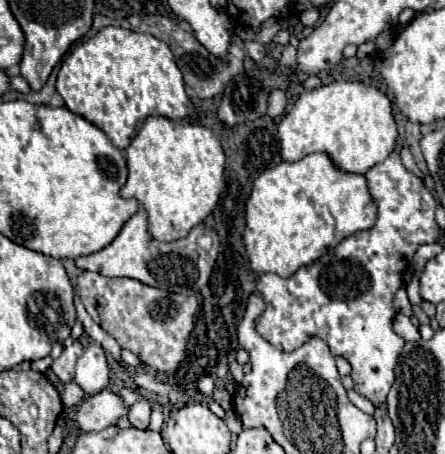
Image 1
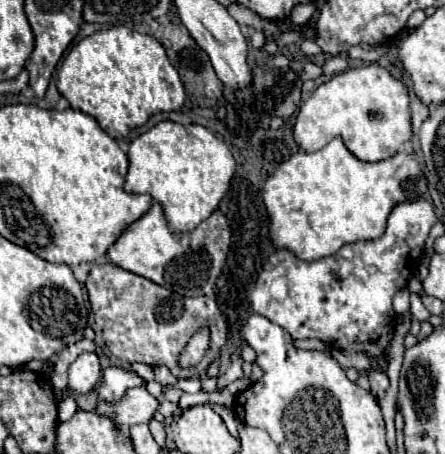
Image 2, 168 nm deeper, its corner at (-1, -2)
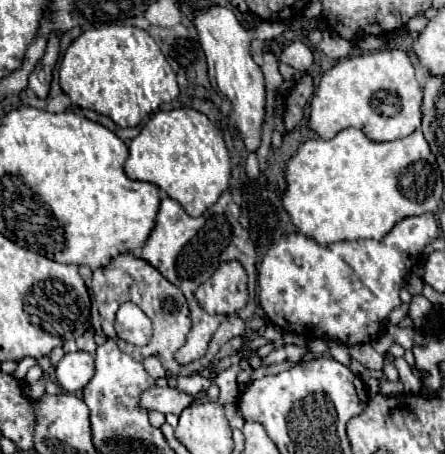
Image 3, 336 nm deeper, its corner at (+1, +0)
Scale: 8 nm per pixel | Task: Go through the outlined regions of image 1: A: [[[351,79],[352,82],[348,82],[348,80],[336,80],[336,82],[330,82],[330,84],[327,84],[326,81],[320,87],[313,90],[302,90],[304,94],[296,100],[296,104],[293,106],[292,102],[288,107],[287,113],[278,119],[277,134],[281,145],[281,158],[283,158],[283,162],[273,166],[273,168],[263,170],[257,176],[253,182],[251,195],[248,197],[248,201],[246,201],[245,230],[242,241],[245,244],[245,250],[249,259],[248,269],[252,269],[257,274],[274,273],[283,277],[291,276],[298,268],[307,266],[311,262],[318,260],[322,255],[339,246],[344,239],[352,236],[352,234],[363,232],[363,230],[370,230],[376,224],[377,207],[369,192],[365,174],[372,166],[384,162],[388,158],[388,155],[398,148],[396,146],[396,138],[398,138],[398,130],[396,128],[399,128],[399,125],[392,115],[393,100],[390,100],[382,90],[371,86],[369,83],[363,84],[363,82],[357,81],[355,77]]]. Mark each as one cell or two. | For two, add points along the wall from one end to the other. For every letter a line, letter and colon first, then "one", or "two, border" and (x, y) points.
A: two, border (283, 161), (296, 161), (308, 153), (324, 151), (341, 169), (364, 175)

